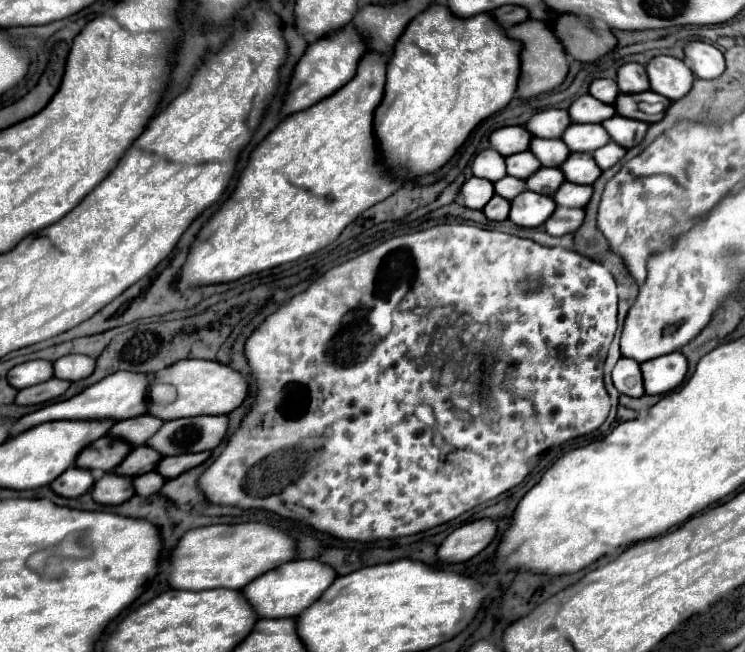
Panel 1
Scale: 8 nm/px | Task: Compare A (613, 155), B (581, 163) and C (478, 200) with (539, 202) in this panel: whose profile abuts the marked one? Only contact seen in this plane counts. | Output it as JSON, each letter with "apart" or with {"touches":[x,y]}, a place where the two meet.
{"A":"apart","B":"apart","C":"apart"}

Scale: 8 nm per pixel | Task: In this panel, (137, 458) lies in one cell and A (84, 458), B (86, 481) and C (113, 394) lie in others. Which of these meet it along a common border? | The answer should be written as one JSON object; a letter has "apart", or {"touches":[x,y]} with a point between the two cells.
{"A":{"touches":[123,459]},"B":"apart","C":"apart"}

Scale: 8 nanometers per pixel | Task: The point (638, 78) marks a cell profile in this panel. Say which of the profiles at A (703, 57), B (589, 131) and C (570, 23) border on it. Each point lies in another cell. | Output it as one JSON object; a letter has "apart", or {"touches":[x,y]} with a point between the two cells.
{"A":"apart","B":"apart","C":"apart"}

